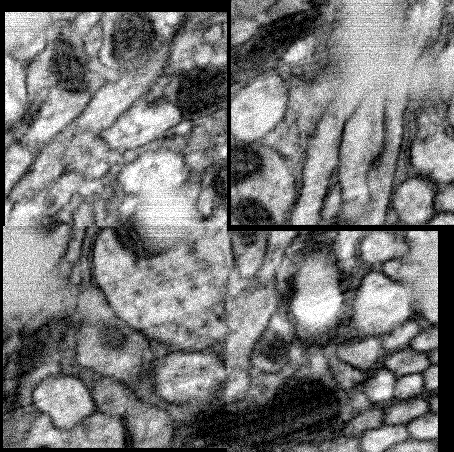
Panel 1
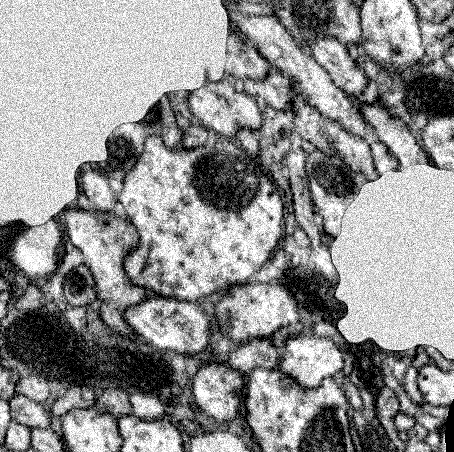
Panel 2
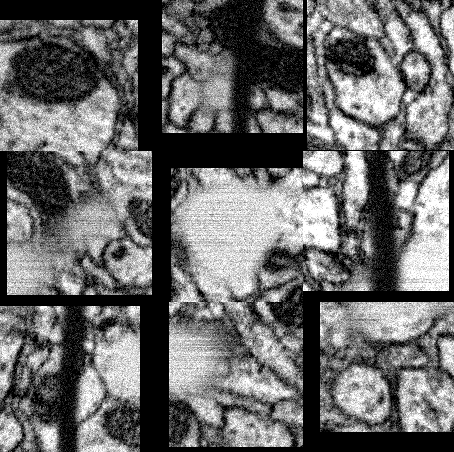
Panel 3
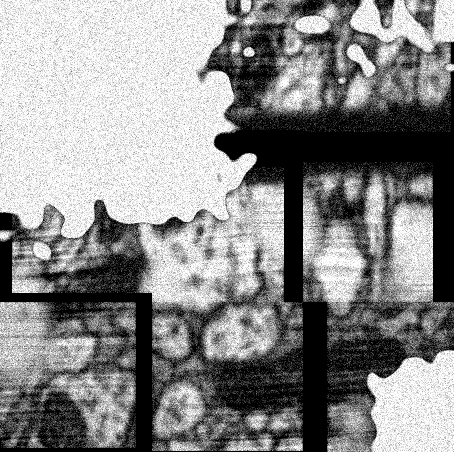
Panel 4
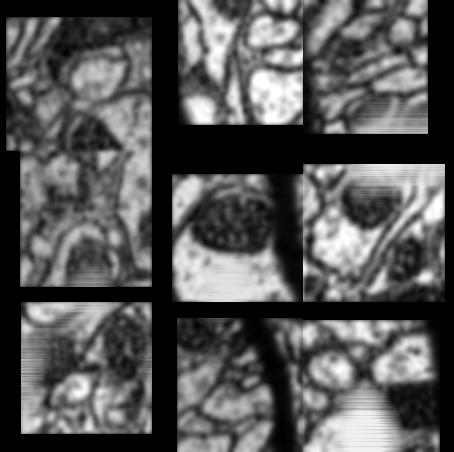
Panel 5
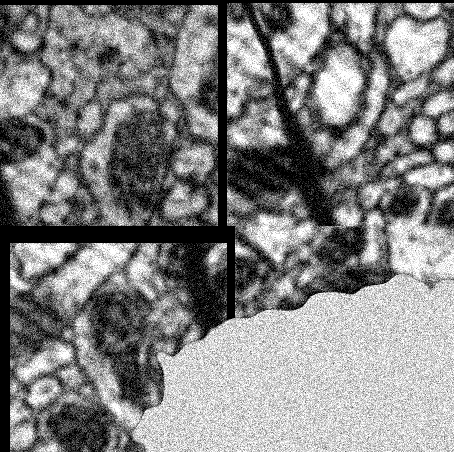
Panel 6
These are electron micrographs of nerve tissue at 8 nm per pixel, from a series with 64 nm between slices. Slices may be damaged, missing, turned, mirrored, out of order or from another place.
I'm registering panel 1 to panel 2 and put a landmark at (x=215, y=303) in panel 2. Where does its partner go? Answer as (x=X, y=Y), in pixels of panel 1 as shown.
(x=155, y=353)

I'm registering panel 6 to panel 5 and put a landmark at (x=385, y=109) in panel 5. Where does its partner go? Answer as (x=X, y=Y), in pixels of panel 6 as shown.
(x=411, y=203)

